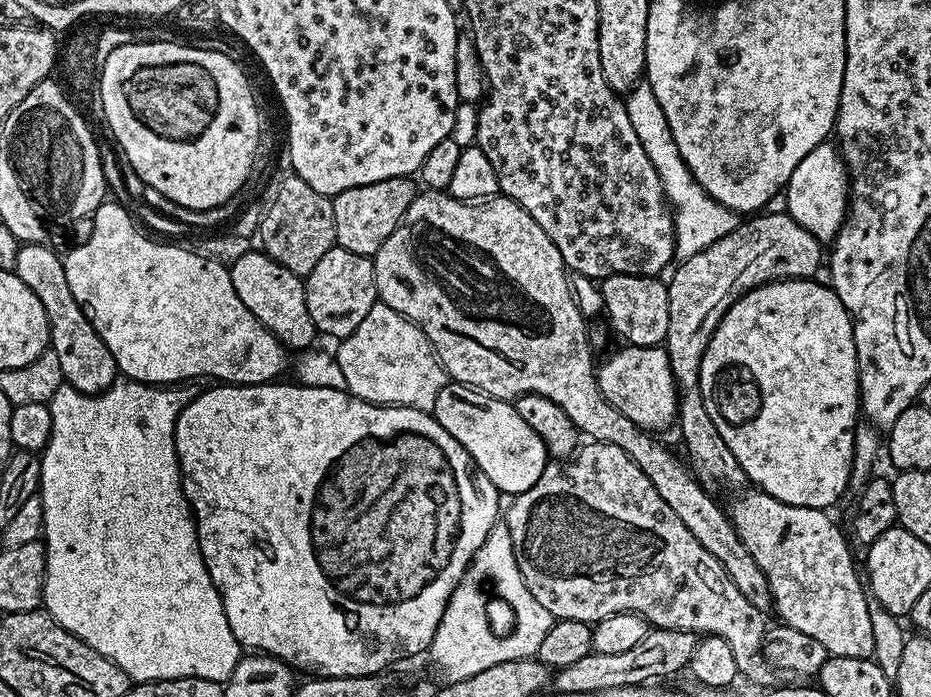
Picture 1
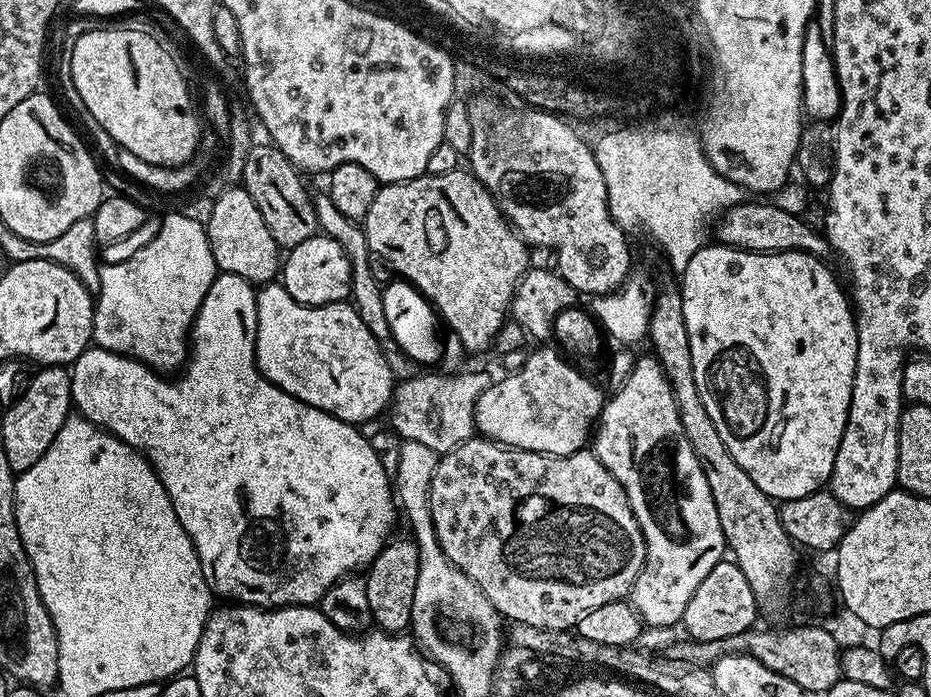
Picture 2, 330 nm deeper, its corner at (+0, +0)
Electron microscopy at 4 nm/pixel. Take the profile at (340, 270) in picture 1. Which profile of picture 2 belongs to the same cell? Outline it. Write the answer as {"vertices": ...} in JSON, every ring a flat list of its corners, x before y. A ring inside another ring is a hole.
{"vertices":[[323,234,298,242,298,246,283,257,282,283,290,298,311,308,347,301,352,294,352,267,346,258,346,250]]}

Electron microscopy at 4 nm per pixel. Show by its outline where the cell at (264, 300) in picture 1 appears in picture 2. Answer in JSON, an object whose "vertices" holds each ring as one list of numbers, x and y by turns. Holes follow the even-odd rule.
{"vertices":[[243,186,228,187,214,199,206,227,212,262,220,272,238,274,238,278,246,278,254,286,273,283,281,275,282,249,274,242,270,226,266,226,258,206,254,206,254,198]]}

